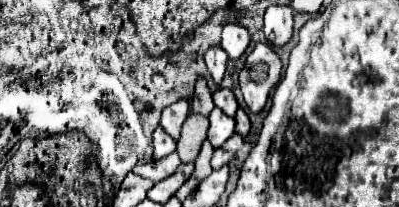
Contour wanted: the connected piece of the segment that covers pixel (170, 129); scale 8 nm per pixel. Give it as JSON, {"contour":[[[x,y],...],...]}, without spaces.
{"contour":[[[179,99],[177,103],[169,105],[163,109],[161,115],[161,127],[165,129],[167,135],[171,135],[175,141],[179,141],[181,137],[181,127],[189,115],[189,99]]]}

